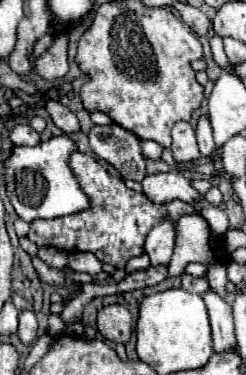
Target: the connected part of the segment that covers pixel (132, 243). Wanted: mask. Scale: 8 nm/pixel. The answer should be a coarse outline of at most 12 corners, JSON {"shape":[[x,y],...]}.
{"shape":[[92,156],[70,158],[90,208],[34,220],[36,246],[90,250],[124,268],[166,218],[196,214],[154,204]]}

